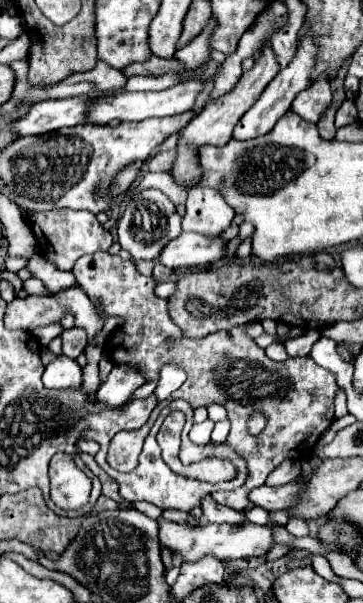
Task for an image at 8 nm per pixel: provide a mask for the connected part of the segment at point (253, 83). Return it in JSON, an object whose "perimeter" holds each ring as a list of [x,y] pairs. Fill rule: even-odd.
{"perimeter":[[[264,48],[262,58],[254,64],[254,68],[250,72],[242,74],[242,78],[238,80],[238,84],[234,86],[232,92],[228,92],[220,100],[208,104],[186,128],[182,128],[180,138],[178,138],[178,146],[176,146],[176,160],[174,160],[172,170],[170,170],[176,184],[184,186],[186,190],[198,186],[198,182],[202,178],[202,168],[198,164],[198,150],[206,144],[226,146],[232,140],[232,130],[238,124],[238,120],[242,118],[242,114],[248,112],[248,108],[254,104],[254,100],[258,100],[258,96],[264,92],[264,88],[270,84],[270,80],[276,74],[278,74],[278,62],[274,58],[274,52],[272,52],[272,48]]]}

